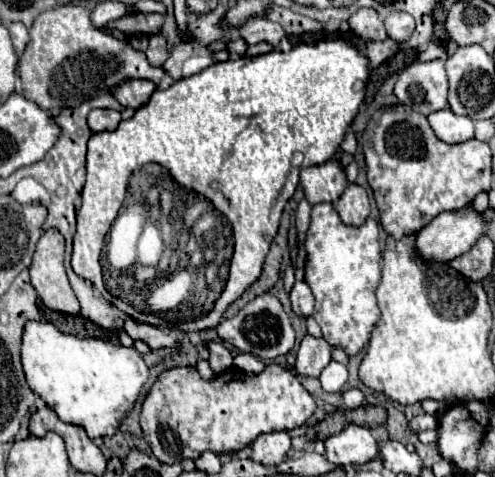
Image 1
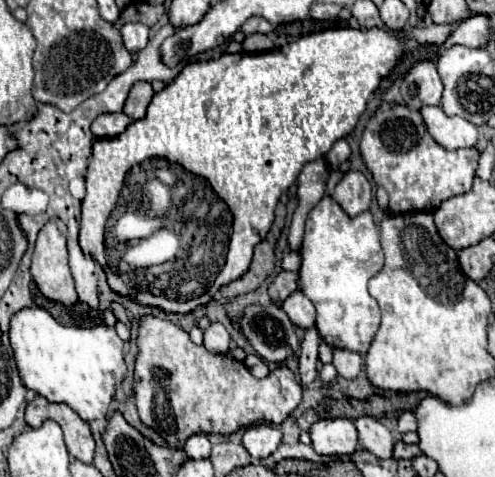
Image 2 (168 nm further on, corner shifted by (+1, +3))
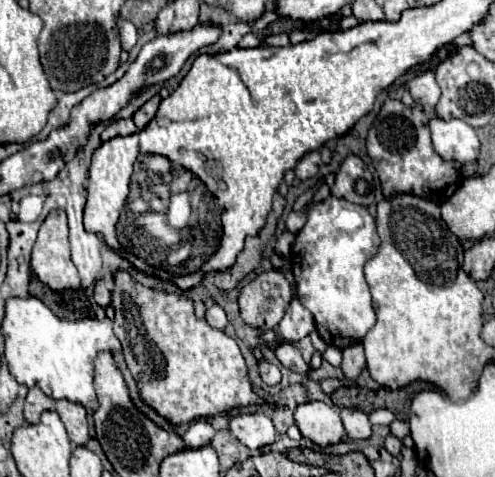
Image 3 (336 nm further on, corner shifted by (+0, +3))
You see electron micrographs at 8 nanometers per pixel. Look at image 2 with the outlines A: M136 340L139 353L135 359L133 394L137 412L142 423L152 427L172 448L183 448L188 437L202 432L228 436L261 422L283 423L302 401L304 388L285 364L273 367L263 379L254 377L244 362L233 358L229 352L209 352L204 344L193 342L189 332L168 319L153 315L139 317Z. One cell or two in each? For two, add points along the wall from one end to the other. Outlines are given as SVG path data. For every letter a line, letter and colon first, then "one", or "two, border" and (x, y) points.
A: one

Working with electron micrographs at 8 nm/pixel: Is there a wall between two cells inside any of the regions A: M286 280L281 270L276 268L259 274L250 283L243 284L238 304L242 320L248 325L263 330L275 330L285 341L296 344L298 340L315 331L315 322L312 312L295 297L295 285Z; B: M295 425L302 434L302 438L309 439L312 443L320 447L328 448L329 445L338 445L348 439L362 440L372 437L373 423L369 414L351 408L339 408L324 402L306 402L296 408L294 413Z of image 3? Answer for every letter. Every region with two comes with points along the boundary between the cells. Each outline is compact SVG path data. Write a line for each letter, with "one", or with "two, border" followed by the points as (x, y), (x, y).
A: two, border (294, 295), (285, 308), (276, 330)
B: two, border (340, 409), (338, 411), (339, 417), (343, 429), (349, 438)

